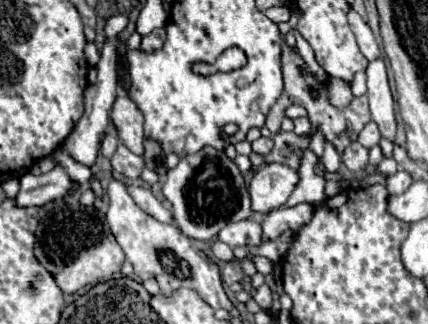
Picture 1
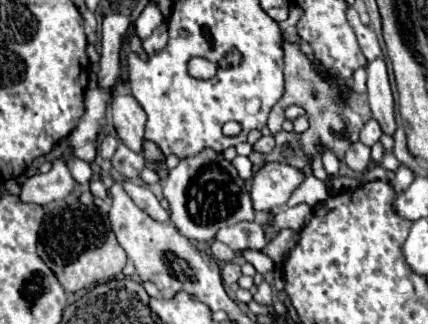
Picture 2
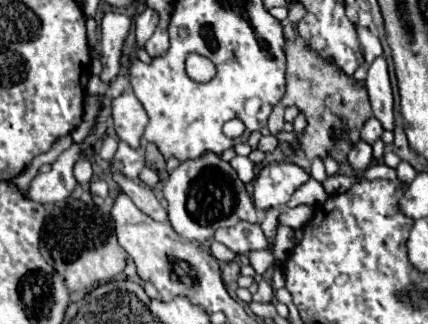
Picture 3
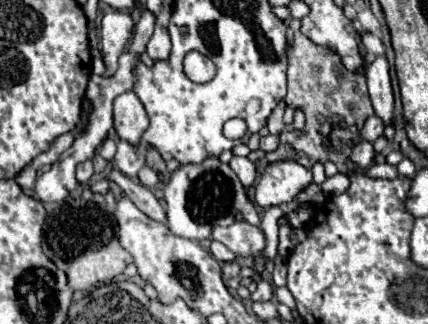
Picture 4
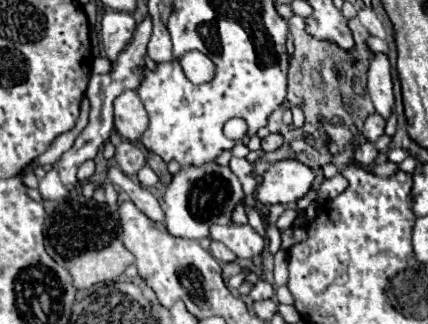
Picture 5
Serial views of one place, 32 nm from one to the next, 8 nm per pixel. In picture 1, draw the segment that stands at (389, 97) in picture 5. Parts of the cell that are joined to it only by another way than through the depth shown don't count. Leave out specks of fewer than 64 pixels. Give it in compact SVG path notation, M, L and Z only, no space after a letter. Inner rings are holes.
M378 58L370 62L368 70L368 100L370 100L370 114L372 120L378 124L378 130L382 138L394 142L396 138L396 118L394 118L394 100L386 76L386 66L384 60Z

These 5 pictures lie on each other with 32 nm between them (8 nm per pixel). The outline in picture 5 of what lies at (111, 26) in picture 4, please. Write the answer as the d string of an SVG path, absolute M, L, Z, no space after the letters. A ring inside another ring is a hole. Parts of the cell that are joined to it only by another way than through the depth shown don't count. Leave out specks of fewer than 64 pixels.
M108 10L102 18L102 44L106 50L106 58L116 66L118 54L128 46L132 34L136 30L136 22L128 12Z

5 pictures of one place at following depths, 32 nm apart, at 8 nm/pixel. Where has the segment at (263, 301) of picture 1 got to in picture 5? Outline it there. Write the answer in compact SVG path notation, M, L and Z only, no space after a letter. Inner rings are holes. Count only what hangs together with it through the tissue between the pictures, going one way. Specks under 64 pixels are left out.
M258 280L254 284L250 296L252 296L252 300L268 300L268 298L274 296L274 286L270 282L266 282L266 280Z

